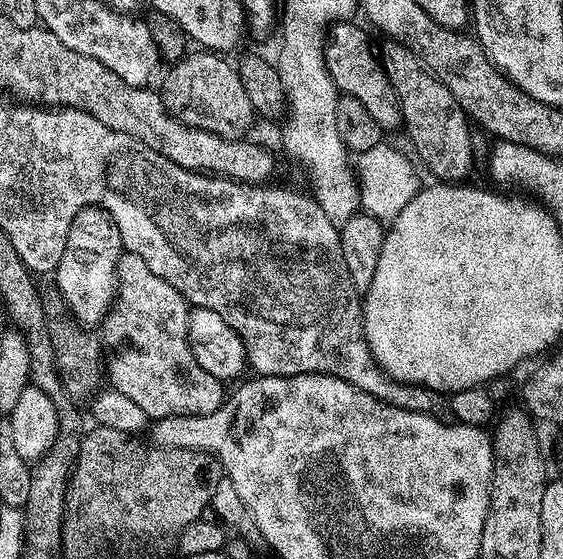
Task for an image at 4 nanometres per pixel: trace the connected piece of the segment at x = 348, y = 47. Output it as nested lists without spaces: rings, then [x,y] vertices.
[[[345,20],[332,25],[325,38],[323,54],[327,65],[326,76],[333,79],[342,96],[357,99],[357,103],[361,103],[361,107],[365,107],[365,111],[369,111],[369,115],[377,119],[384,131],[395,128],[398,130],[402,126],[403,116],[399,100],[393,91],[393,83],[389,83],[373,45],[371,49],[366,31],[351,24],[355,23]]]

